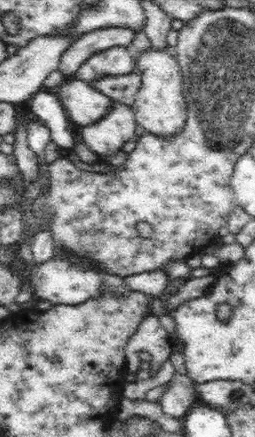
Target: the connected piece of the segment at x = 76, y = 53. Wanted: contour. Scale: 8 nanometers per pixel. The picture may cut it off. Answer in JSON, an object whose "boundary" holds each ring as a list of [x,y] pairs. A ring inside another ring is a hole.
{"boundary":[[[124,27],[98,28],[98,31],[86,32],[86,35],[78,36],[77,40],[62,52],[56,71],[66,77],[74,75],[79,66],[94,53],[112,46],[130,47],[134,34],[134,30]]]}

